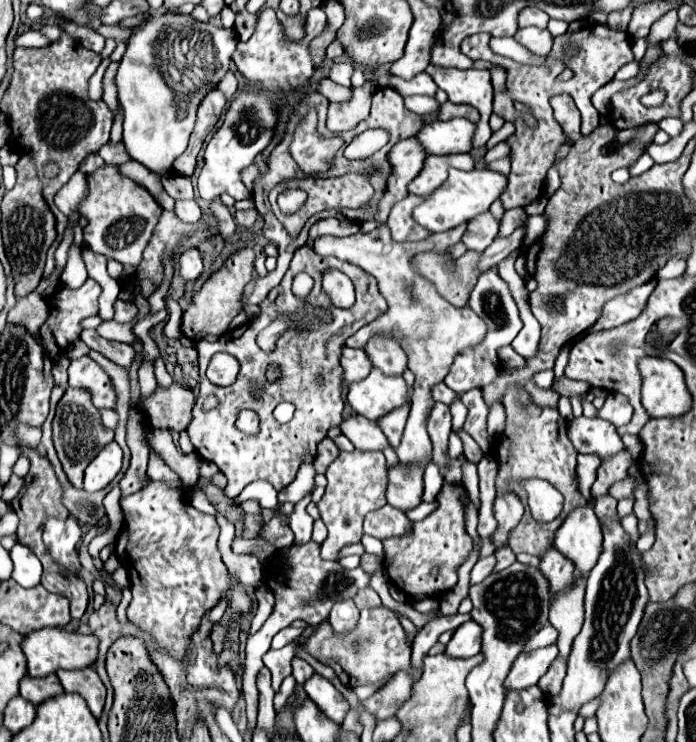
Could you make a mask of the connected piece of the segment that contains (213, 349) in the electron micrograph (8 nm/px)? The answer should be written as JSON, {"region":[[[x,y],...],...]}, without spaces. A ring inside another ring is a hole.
{"region":[[[303,246],[295,251],[290,269],[286,271],[282,283],[268,293],[268,297],[260,303],[260,307],[262,307],[262,315],[258,319],[250,321],[248,327],[236,327],[236,329],[228,331],[226,339],[222,335],[216,341],[198,341],[198,345],[196,345],[198,363],[200,363],[200,395],[198,395],[196,407],[192,411],[188,435],[190,435],[192,445],[200,453],[200,457],[210,463],[216,463],[218,469],[228,477],[228,485],[224,489],[224,493],[228,497],[238,497],[242,493],[242,489],[256,479],[264,479],[264,481],[272,483],[276,491],[282,491],[284,487],[288,487],[294,481],[300,463],[306,461],[306,457],[308,457],[308,461],[312,461],[316,457],[316,445],[326,437],[326,431],[330,427],[340,425],[342,409],[344,409],[344,403],[340,397],[340,393],[342,393],[340,363],[330,361],[332,357],[328,355],[330,351],[326,351],[326,343],[332,335],[342,335],[344,339],[350,337],[354,331],[358,331],[360,327],[368,325],[378,315],[382,315],[388,309],[388,303],[382,297],[382,293],[378,291],[378,283],[376,283],[376,279],[372,279],[372,275],[368,275],[366,271],[362,271],[360,267],[356,267],[348,261],[338,261],[336,257],[322,258],[315,253],[312,247]],[[328,267],[340,269],[344,275],[348,275],[354,281],[354,287],[356,287],[354,307],[342,311],[342,309],[332,307],[326,301],[326,295],[322,293],[320,285],[322,285],[323,273]],[[300,272],[307,272],[315,282],[312,295],[308,297],[308,305],[312,305],[314,309],[324,309],[326,313],[330,313],[332,319],[326,323],[320,323],[314,315],[314,321],[312,321],[314,327],[308,333],[308,337],[302,337],[298,333],[282,333],[280,339],[276,341],[276,347],[266,353],[256,345],[258,333],[282,315],[288,315],[288,317],[302,315],[304,303],[300,303],[300,299],[296,299],[290,289],[294,275]],[[218,351],[226,351],[226,353],[234,355],[240,363],[238,379],[230,387],[212,385],[204,375],[204,363],[208,363],[208,359]],[[270,363],[278,363],[282,367],[282,375],[276,383],[268,383],[264,377],[264,371]],[[316,373],[322,375],[322,385],[316,383]],[[250,385],[258,385],[258,389],[260,389],[258,397],[254,397],[250,393]],[[208,393],[218,395],[220,405],[216,409],[204,413],[202,401]],[[282,401],[290,401],[296,405],[294,419],[286,425],[280,425],[272,415],[274,407]],[[242,409],[254,409],[260,415],[260,433],[256,437],[244,435],[234,427],[234,421]]]}

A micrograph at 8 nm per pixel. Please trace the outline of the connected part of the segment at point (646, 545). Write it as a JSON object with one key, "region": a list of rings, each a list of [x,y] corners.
{"region":[[[651,519],[651,521],[648,524],[648,529],[649,529],[648,532],[644,535],[641,535],[636,543],[636,547],[641,554],[649,550],[655,542],[654,523],[655,523],[654,520]]]}

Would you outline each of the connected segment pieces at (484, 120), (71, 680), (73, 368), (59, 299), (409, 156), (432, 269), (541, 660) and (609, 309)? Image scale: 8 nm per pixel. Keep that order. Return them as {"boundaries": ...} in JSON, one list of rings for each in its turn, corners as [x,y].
{"boundaries":[[[[428,67],[426,73],[436,81],[436,85],[446,91],[448,101],[455,104],[468,104],[480,111],[472,147],[484,147],[492,136],[488,127],[488,119],[492,115],[492,81],[488,71],[478,69],[444,69],[444,67]]],[[[84,667],[84,669],[58,669],[56,671],[64,691],[68,693],[78,693],[86,699],[90,711],[94,717],[100,717],[102,707],[104,707],[104,697],[106,697],[106,687],[102,685],[98,673],[94,671],[94,667]]],[[[80,357],[70,361],[68,367],[68,383],[74,389],[86,389],[92,395],[94,407],[114,407],[116,395],[110,385],[108,375],[90,359],[90,357]]],[[[88,279],[82,287],[64,287],[54,297],[50,317],[40,327],[40,343],[46,347],[50,357],[56,357],[80,337],[80,321],[98,313],[98,295],[100,285],[94,279]]],[[[416,137],[398,141],[392,147],[392,151],[388,153],[388,163],[392,167],[392,173],[386,181],[386,191],[384,191],[382,199],[378,201],[376,213],[372,217],[376,223],[380,223],[380,225],[386,223],[392,205],[402,201],[408,195],[406,187],[422,171],[424,159],[426,159],[426,151],[420,149]]],[[[466,251],[460,259],[454,259],[452,265],[438,253],[418,253],[412,259],[412,267],[434,287],[438,293],[452,305],[468,303],[468,283],[476,283],[476,259],[480,253]]],[[[556,645],[520,653],[512,665],[512,671],[506,677],[504,687],[506,689],[526,689],[530,685],[536,685],[538,679],[548,671],[554,659],[556,659]]],[[[656,279],[636,287],[634,291],[628,291],[612,301],[608,301],[604,305],[604,311],[602,311],[602,317],[594,323],[592,331],[602,331],[602,329],[612,329],[612,327],[618,327],[622,323],[628,323],[632,321],[634,317],[638,317],[646,305],[646,299],[648,295],[654,291],[656,287]]]]}

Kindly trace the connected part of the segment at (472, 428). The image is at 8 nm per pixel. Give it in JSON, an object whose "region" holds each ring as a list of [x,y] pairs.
{"region":[[[472,389],[472,391],[461,395],[461,398],[469,411],[463,429],[478,443],[484,452],[489,452],[493,439],[487,432],[488,407],[482,399],[480,389]]]}

